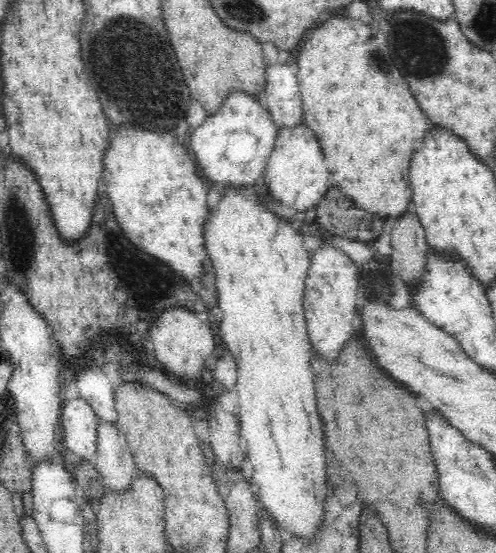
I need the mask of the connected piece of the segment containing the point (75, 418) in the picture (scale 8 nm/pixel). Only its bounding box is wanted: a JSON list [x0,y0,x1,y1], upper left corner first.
[60,396,98,463]

